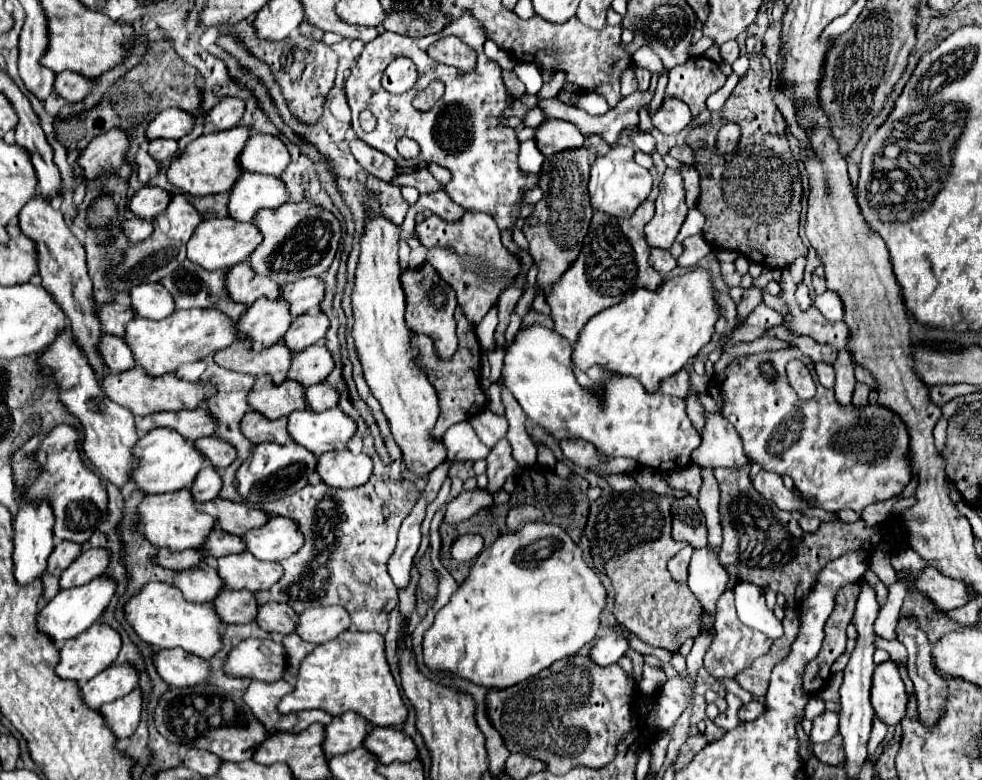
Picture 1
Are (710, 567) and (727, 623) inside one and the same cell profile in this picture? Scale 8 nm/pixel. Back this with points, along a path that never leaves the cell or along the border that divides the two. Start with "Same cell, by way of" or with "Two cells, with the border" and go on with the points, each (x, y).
Two cells, with the border (713, 631), (716, 619), (717, 601), (719, 597), (723, 595), (723, 593), (725, 592), (725, 589), (728, 587), (729, 574), (726, 568)

